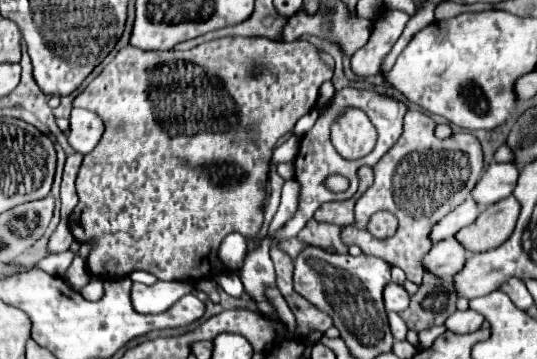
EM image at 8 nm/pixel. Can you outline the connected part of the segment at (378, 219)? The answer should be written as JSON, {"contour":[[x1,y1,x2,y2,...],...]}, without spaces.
{"contour":[[377,212,371,216,369,220,369,232,373,236,379,236,379,238,387,238,387,236,393,236,395,230,397,230,397,218,391,214,391,212]]}

